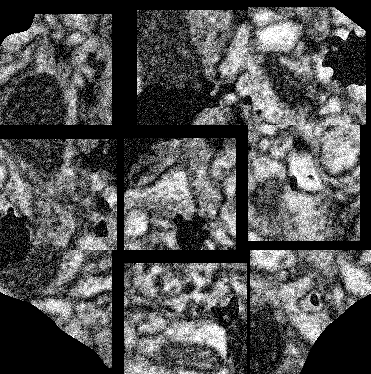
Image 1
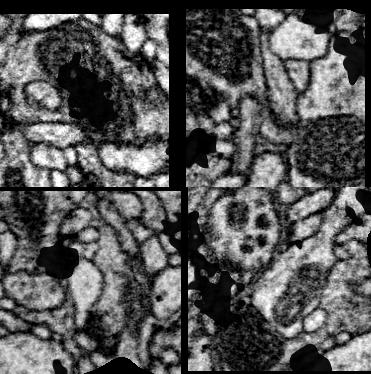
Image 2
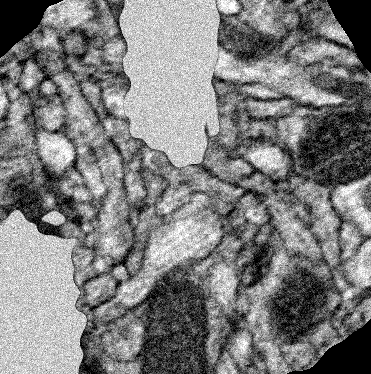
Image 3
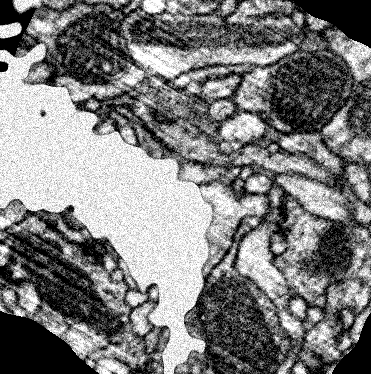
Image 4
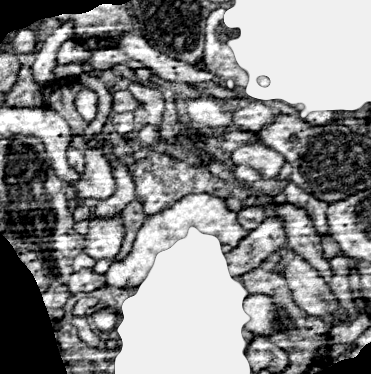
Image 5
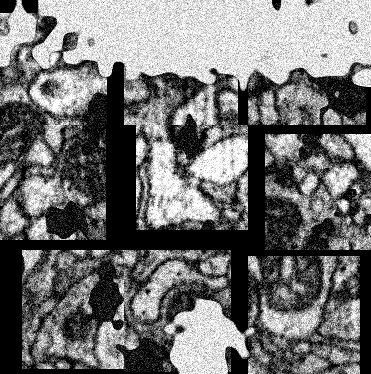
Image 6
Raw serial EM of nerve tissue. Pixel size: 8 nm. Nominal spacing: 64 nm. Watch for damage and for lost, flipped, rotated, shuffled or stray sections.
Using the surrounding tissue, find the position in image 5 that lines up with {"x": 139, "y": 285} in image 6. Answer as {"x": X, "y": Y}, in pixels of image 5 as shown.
{"x": 22, "y": 103}

